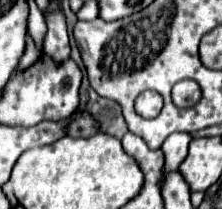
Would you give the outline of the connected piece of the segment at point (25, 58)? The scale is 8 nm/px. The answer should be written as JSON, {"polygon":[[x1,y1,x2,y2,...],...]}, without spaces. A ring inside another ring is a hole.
{"polygon":[[26,35,26,49,24,49,22,57,20,57,18,69,26,69,26,67,30,67,38,57,40,57,40,51,38,51,38,47,36,47,34,39,32,39,30,35]]}

